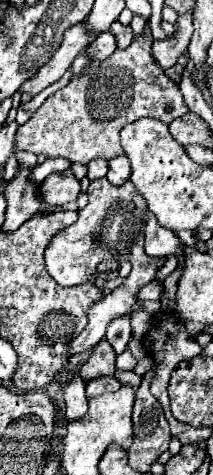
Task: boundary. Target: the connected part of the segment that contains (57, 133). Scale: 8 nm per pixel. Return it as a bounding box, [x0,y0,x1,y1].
[16,22,188,164]

